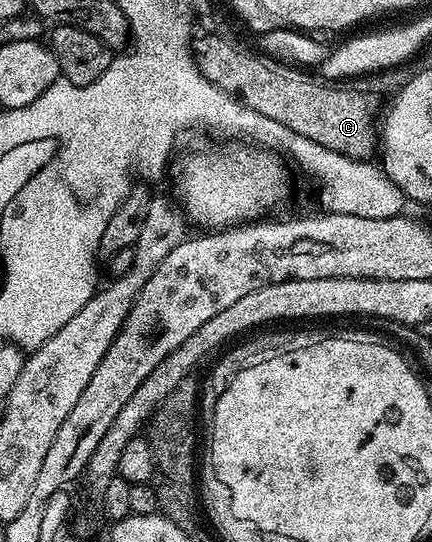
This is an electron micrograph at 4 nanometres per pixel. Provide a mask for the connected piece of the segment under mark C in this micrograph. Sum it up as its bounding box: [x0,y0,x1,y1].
[192,35,378,161]

